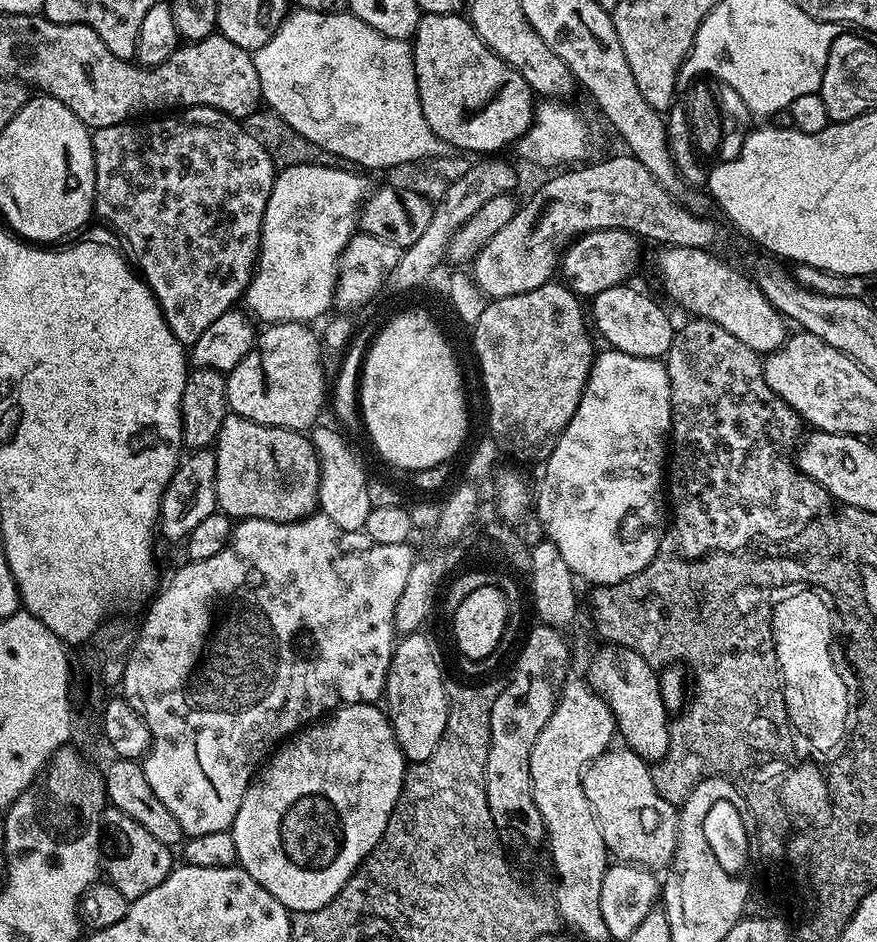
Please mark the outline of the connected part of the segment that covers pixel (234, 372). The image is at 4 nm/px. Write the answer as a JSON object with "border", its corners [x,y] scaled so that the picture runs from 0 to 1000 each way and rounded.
{"border":[[[330,342],[326,344],[312,344],[302,347],[301,354],[295,354],[294,364],[286,374],[282,374],[270,391],[263,393],[259,400],[260,404],[260,432],[270,442],[279,442],[282,446],[288,446],[295,450],[307,450],[318,454],[336,454],[339,456],[351,456],[351,453],[365,442],[365,436],[369,433],[369,386],[365,383],[365,369],[367,370],[367,361],[364,356],[355,352],[352,345],[347,342]]]}

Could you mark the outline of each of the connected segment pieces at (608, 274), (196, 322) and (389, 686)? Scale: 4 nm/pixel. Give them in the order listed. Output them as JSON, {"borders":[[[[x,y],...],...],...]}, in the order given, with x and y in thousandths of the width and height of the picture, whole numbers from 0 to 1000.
{"borders":[[[[691,242],[686,245],[669,246],[659,251],[644,262],[641,272],[641,294],[658,313],[677,316],[682,312],[708,303],[715,295],[727,274],[729,254],[722,246],[710,242]]],[[[211,114],[200,121],[188,122],[186,125],[164,125],[158,130],[143,130],[127,132],[120,136],[112,136],[105,140],[105,162],[109,177],[109,207],[113,215],[124,221],[123,229],[128,238],[146,254],[151,268],[155,271],[153,280],[162,290],[178,317],[182,321],[182,328],[192,339],[196,354],[202,357],[206,365],[218,367],[223,360],[253,333],[266,326],[269,317],[277,315],[287,300],[288,292],[294,283],[296,270],[298,247],[301,244],[301,228],[306,211],[310,205],[312,190],[312,175],[299,154],[283,141],[282,135],[273,126],[259,123],[243,115]]],[[[478,669],[462,674],[450,685],[447,706],[442,711],[438,743],[442,745],[440,756],[448,773],[448,781],[462,806],[469,810],[479,810],[490,803],[498,794],[503,780],[507,775],[511,761],[511,736],[509,721],[504,718],[502,690],[498,682],[485,670]]]]}

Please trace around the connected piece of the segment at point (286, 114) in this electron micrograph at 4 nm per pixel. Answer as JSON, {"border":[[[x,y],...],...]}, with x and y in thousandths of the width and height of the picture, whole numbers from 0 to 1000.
{"border":[[[338,11],[325,16],[318,30],[290,56],[296,101],[300,109],[324,126],[336,127],[343,123],[351,132],[339,131],[338,141],[371,157],[380,167],[388,169],[389,166],[415,178],[437,179],[442,166],[474,140],[474,113],[479,101],[470,52],[466,44],[438,38],[417,28],[417,23],[403,17],[400,12],[391,12]]]}

